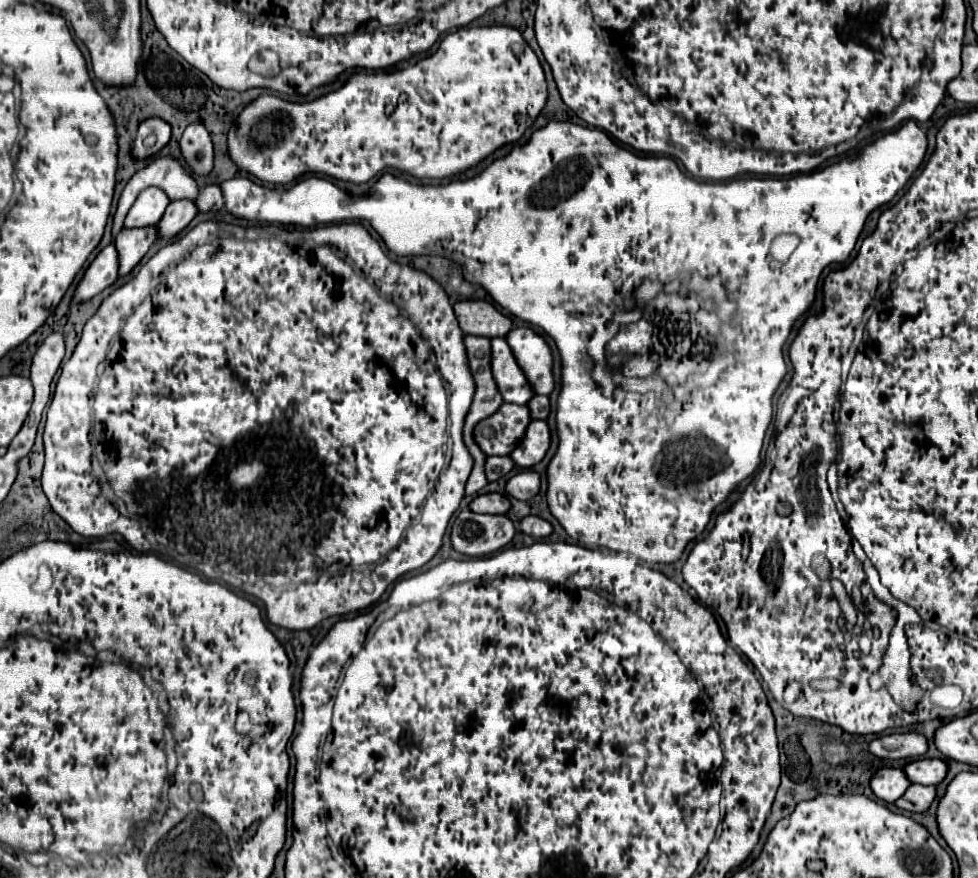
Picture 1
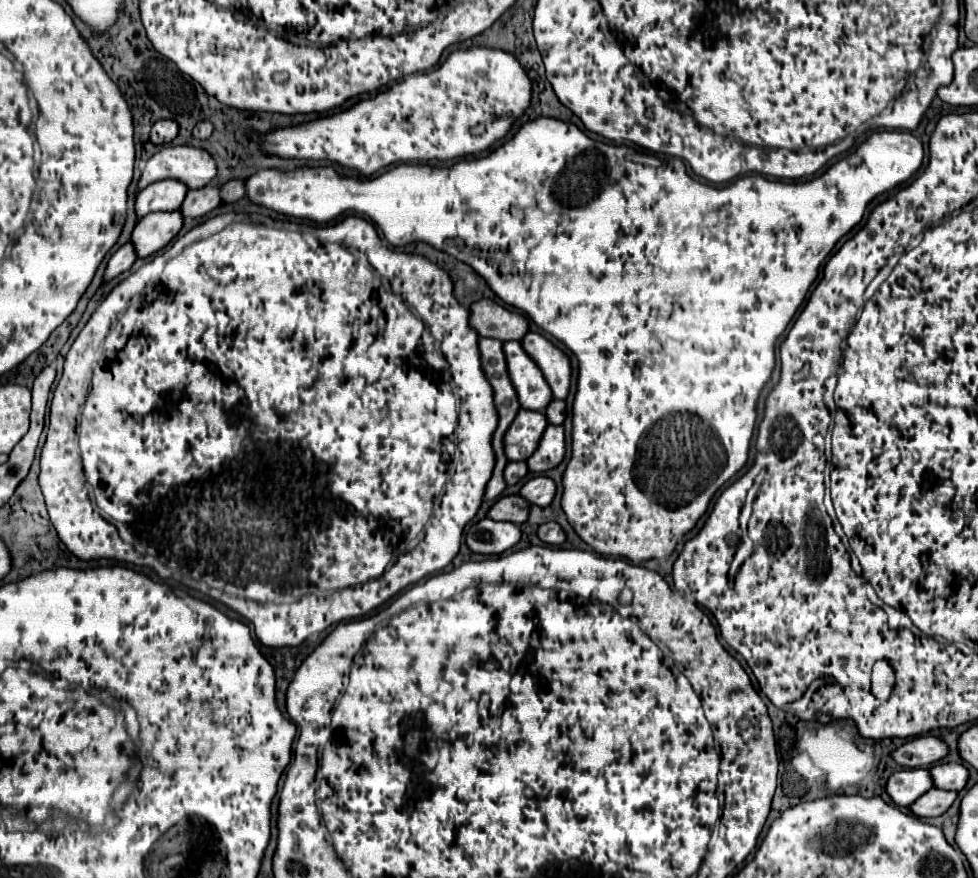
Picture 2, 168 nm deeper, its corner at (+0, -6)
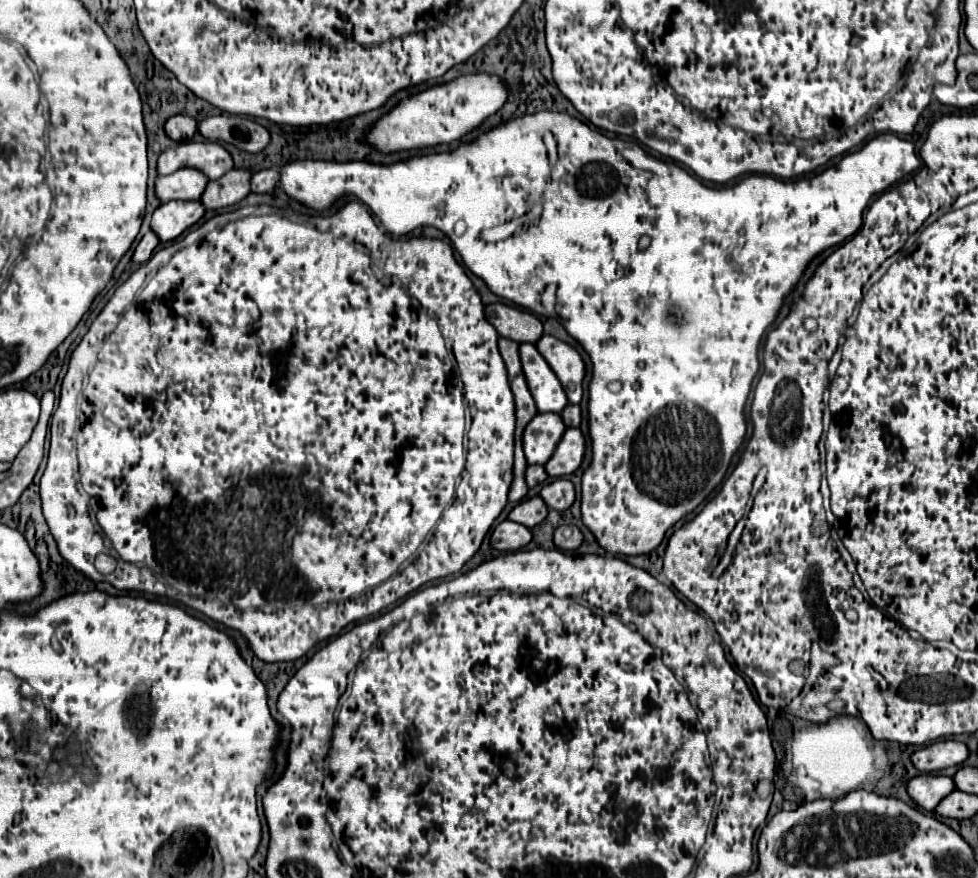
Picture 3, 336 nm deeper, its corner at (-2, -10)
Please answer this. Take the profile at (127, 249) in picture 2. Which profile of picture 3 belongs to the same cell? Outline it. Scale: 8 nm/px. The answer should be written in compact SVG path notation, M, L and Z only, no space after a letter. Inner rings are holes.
M149 231L147 235L143 235L143 239L139 241L139 245L137 245L137 249L135 249L135 253L133 253L133 261L135 263L145 263L149 257L151 257L151 253L153 253L153 249L159 245L159 237L153 233L153 231Z

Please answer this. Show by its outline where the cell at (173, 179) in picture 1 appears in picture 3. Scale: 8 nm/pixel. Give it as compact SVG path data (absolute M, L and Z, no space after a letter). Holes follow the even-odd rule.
M183 141L177 147L169 147L159 155L157 173L169 175L181 167L195 167L207 173L209 179L219 179L233 169L233 157L219 143Z

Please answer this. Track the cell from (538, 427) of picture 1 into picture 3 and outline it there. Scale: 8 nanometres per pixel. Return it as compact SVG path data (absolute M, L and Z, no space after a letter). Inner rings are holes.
M569 427L561 439L561 443L557 445L557 451L553 453L553 457L549 459L549 463L545 463L545 471L551 477L565 477L571 475L573 471L579 469L579 465L583 463L585 457L585 435L581 429L577 427Z

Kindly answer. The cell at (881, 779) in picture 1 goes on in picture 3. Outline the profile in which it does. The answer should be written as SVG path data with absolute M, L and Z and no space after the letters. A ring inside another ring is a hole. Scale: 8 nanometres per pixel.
M919 775L907 785L907 791L923 809L935 811L941 799L955 791L955 781L945 775Z

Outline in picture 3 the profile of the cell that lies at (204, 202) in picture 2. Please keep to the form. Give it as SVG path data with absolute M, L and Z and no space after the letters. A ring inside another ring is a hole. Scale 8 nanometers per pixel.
M231 169L223 177L209 183L201 201L205 201L207 209L221 209L239 203L251 191L251 173L247 169Z

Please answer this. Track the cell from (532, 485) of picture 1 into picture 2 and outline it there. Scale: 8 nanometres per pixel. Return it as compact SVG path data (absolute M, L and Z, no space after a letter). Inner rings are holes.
M537 475L537 477L529 479L529 481L521 487L519 495L521 495L525 501L533 503L533 505L547 507L547 505L553 501L553 495L555 495L555 483L553 483L549 477L545 477L545 475Z

